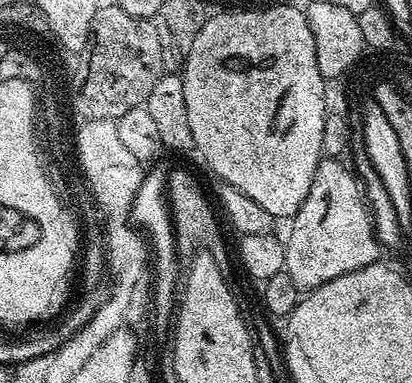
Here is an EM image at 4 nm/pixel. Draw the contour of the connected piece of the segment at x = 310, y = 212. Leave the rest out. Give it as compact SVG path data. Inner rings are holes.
M327 156L321 157L318 168L314 172L314 180L310 184L310 192L306 192L306 200L296 209L290 219L292 231L284 245L283 273L294 280L294 288L302 292L311 292L324 286L343 274L361 270L373 265L382 251L382 243L376 236L376 227L372 224L372 212L365 199L364 191L353 171L343 161Z

